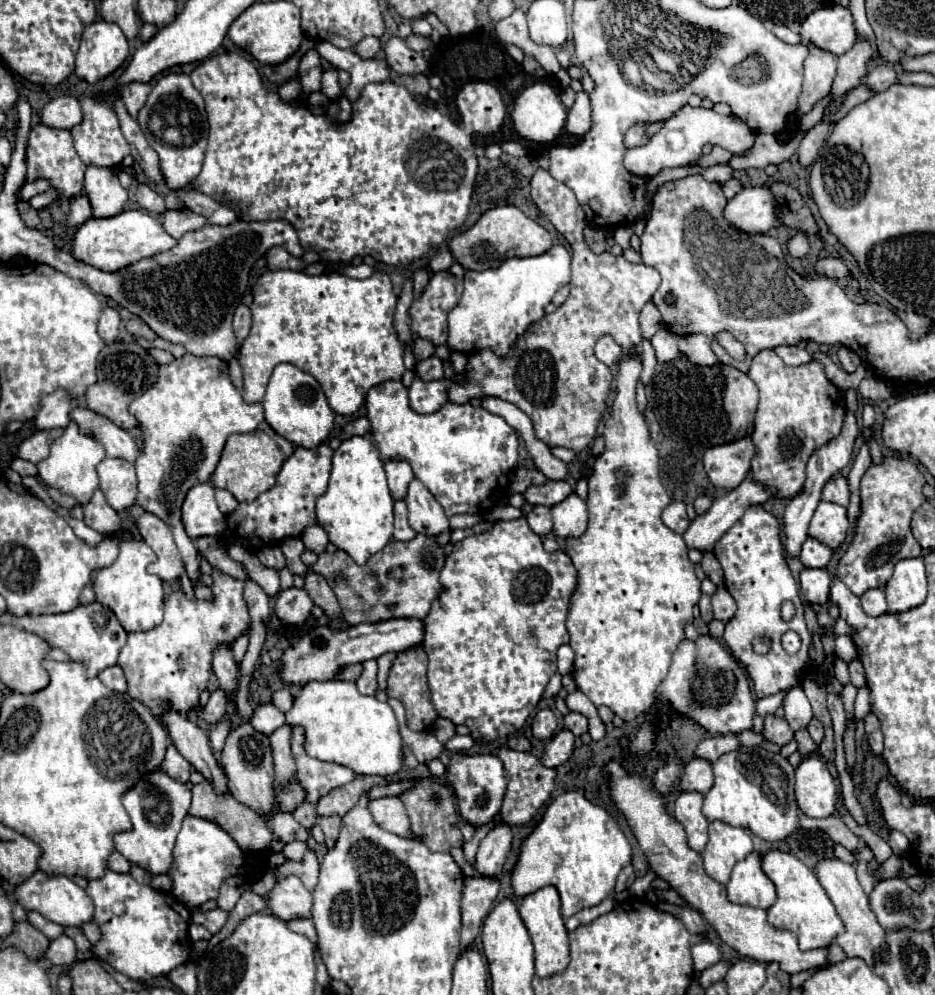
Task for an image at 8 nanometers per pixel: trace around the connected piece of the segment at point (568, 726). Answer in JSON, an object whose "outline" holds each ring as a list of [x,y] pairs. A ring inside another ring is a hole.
{"outline":[[[569,712],[565,718],[563,718],[563,728],[565,730],[571,730],[575,736],[581,736],[587,732],[587,718],[577,714],[577,712]]]}

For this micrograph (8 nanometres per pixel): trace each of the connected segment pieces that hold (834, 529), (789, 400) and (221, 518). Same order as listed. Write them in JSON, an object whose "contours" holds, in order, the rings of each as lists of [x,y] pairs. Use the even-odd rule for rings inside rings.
{"contours":[[[[819,502],[813,520],[809,524],[809,536],[829,546],[833,552],[837,552],[845,542],[847,528],[849,528],[847,510],[843,506],[831,502]]],[[[761,350],[747,372],[759,388],[759,408],[753,426],[757,454],[751,474],[757,482],[771,486],[775,496],[793,498],[801,492],[806,479],[809,454],[839,435],[845,417],[845,398],[831,384],[819,362],[789,368],[773,350]],[[769,454],[777,454],[769,470]]],[[[197,484],[183,502],[183,526],[191,540],[203,536],[219,536],[225,530],[225,514],[217,508],[213,486]]]]}

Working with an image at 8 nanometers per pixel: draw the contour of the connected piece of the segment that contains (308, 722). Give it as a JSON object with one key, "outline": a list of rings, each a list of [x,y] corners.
{"outline":[[[309,682],[285,716],[289,726],[305,728],[305,750],[313,758],[343,764],[355,774],[381,778],[395,776],[403,768],[403,738],[395,712],[387,702],[357,692],[353,682]]]}

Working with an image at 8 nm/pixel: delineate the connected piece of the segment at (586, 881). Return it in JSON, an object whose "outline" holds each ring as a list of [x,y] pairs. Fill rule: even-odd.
{"outline":[[[579,792],[559,794],[545,810],[541,822],[533,828],[533,832],[523,840],[519,858],[511,870],[511,888],[515,896],[527,896],[537,892],[543,886],[555,886],[561,896],[561,916],[567,920],[583,908],[597,906],[603,898],[613,894],[615,880],[619,870],[631,862],[631,846],[617,822],[601,808],[585,800]]]}

